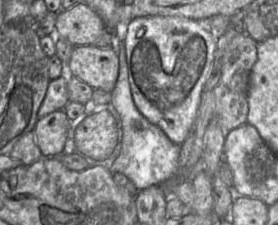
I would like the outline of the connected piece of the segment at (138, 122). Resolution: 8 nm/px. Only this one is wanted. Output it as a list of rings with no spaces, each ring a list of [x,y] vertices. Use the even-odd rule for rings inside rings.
[[[123,28],[115,29],[113,50],[118,55],[119,74],[111,92],[111,102],[121,118],[123,139],[119,156],[109,170],[112,174],[115,172],[124,174],[134,183],[137,190],[141,191],[152,185],[181,181],[175,180],[178,171],[180,145],[173,143],[159,127],[150,123],[137,109],[128,79],[124,38],[125,31]]]

